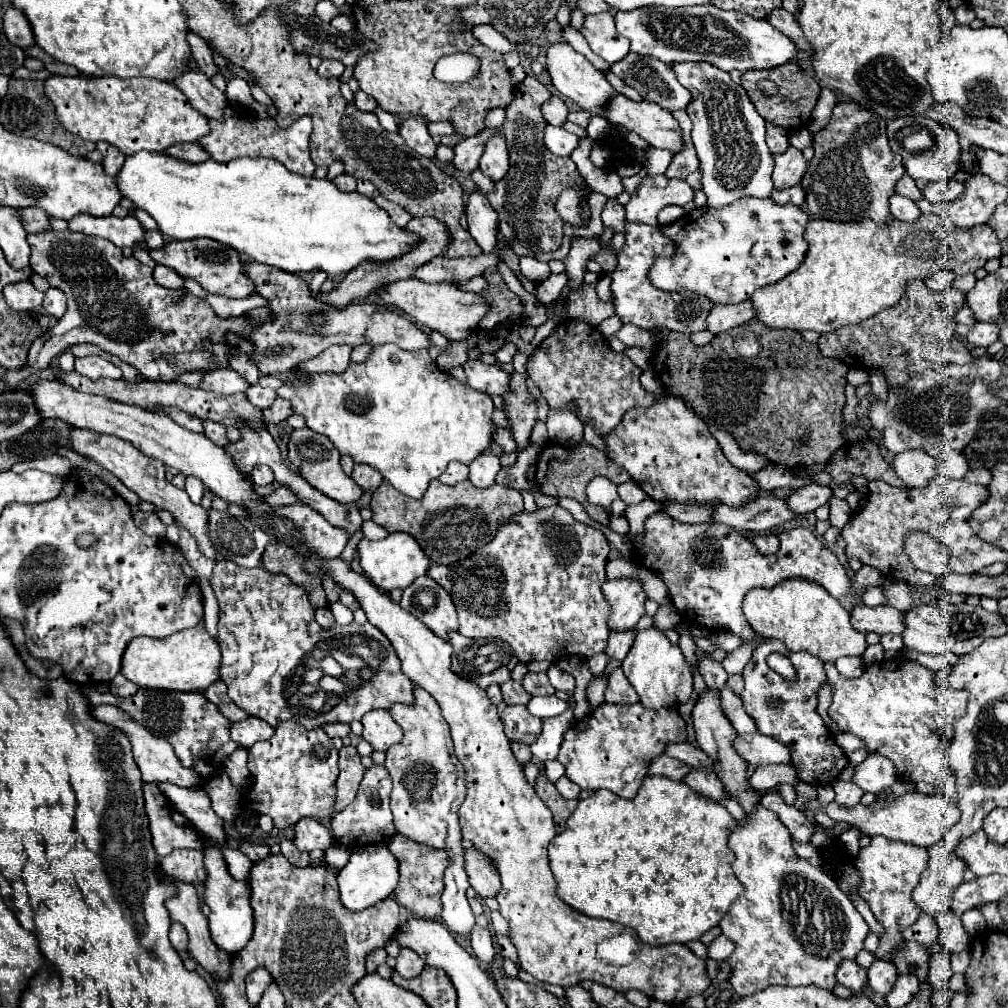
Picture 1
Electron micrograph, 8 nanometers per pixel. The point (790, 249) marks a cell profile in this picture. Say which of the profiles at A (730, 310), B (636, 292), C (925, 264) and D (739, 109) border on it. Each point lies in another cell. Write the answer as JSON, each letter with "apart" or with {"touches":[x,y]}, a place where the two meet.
{"A":{"touches":[732,303]},"B":{"touches":[672,256]},"C":{"touches":[796,268]},"D":{"touches":[738,199]}}

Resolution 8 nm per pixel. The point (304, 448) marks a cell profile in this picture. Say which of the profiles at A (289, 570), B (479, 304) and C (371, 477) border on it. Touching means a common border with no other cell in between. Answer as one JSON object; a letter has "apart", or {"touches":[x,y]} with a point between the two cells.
{"A":"apart","B":"apart","C":{"touches":[356,483]}}

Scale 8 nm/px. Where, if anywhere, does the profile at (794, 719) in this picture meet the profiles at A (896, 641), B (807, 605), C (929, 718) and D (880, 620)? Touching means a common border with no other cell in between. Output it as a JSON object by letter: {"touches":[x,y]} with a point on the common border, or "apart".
{"A":"apart","B":{"touches":[795,651]},"C":{"touches":[825,671]},"D":"apart"}

